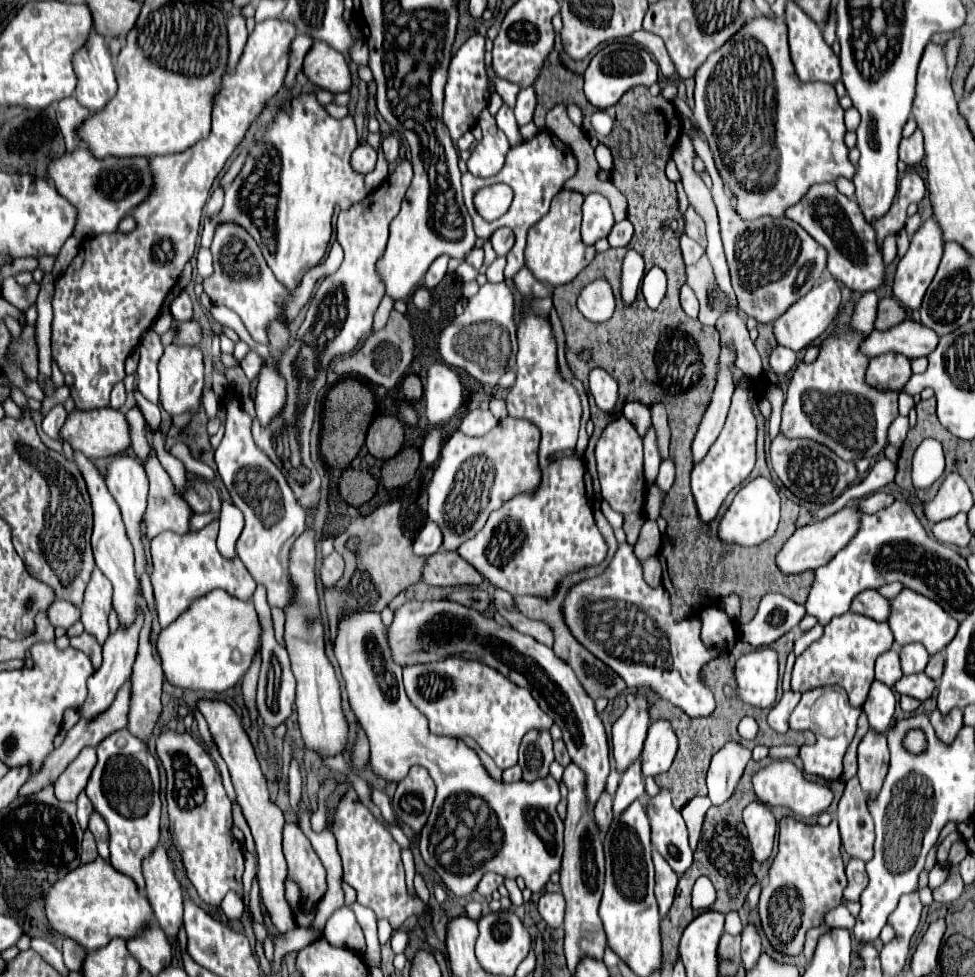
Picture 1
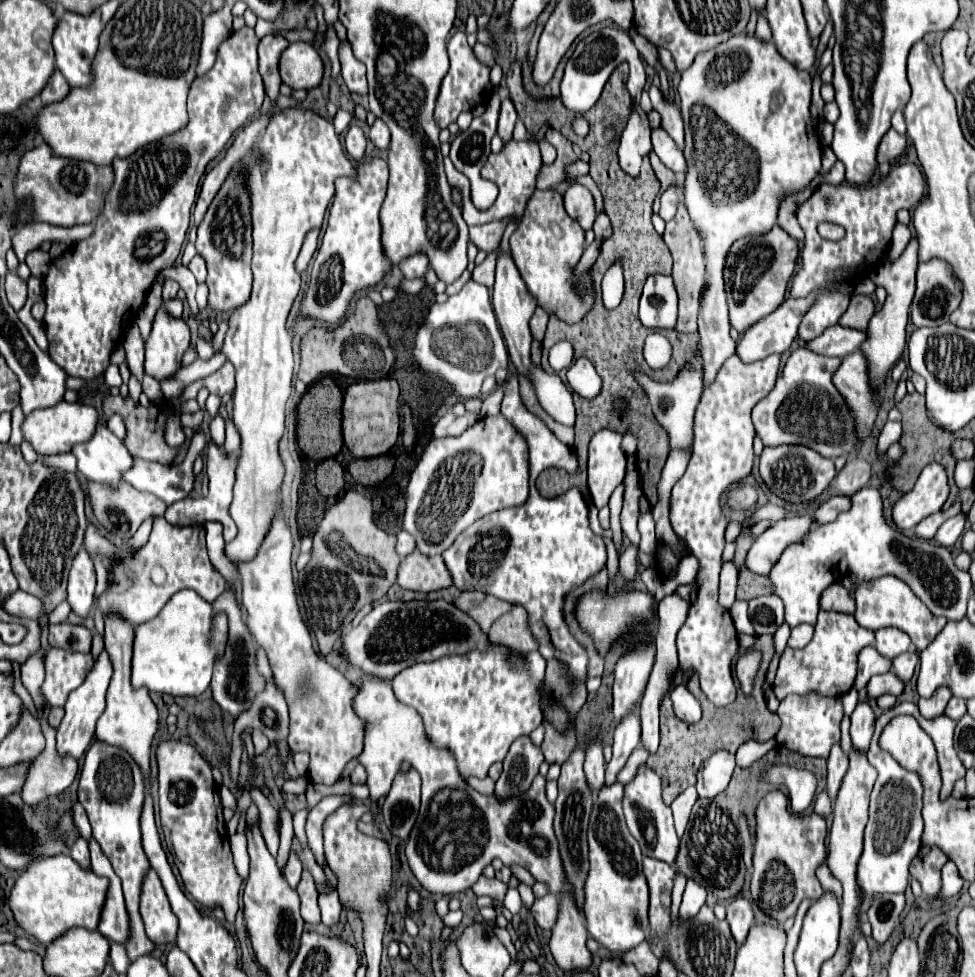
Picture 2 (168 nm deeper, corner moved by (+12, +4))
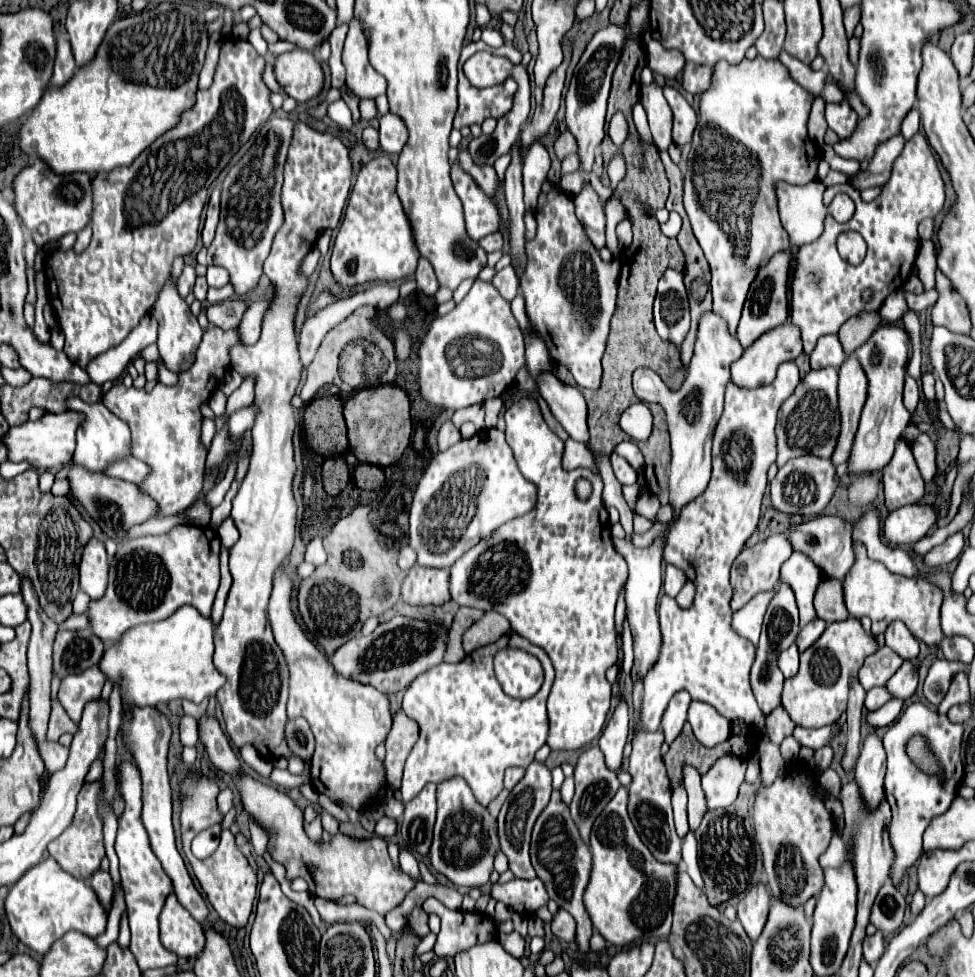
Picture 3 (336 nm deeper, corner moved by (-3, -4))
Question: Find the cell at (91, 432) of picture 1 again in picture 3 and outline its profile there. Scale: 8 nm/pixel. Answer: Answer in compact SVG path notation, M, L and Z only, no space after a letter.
M61 412L61 414L43 414L39 420L27 420L21 426L9 428L1 444L7 448L7 460L11 462L29 462L33 468L51 470L67 464L75 452L75 430L83 422L83 416L77 412Z

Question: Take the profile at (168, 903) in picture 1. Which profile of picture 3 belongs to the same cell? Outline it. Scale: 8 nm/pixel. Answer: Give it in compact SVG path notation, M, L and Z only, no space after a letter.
M171 894L161 912L161 944L175 952L177 956L197 956L205 946L205 934L199 922L195 922L189 912L179 904L175 894Z

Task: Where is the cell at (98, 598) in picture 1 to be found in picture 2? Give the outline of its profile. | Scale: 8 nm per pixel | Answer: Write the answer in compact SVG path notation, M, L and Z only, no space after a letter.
M82 548L78 552L78 556L74 558L74 564L72 564L70 576L68 576L68 604L72 606L72 612L76 616L80 616L80 618L90 616L94 588L96 588L94 564L88 558L88 552Z

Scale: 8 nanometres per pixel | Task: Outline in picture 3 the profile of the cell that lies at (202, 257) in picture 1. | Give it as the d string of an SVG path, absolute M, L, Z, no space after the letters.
M209 266L207 268L207 284L213 288L223 288L225 284L229 284L229 276L225 268L217 268L217 266Z

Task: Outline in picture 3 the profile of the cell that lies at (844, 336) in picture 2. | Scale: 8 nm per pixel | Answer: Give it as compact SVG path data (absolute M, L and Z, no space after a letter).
M821 336L819 344L811 352L811 368L825 368L835 366L839 368L845 360L845 352L837 340L837 336Z

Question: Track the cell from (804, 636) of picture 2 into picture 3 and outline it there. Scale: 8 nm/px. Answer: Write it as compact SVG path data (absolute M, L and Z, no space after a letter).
M815 618L815 620L811 620L811 624L807 624L807 626L803 626L801 630L799 630L799 636L797 636L797 648L799 648L799 652L803 652L805 648L809 648L821 634L823 634L823 630L825 630L825 620L819 620L819 618Z

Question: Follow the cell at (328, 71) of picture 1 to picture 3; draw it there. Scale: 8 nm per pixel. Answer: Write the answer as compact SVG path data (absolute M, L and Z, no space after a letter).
M297 48L293 52L279 54L273 70L279 86L297 102L315 98L323 88L323 70L311 52Z

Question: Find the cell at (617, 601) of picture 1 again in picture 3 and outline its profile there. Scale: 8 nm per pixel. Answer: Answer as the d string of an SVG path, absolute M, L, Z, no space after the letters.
M693 702L687 720L693 728L695 738L707 748L717 746L731 736L731 722L705 702Z

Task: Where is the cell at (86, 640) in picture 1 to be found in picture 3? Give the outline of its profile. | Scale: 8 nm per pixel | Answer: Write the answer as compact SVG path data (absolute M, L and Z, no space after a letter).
M89 628L75 630L75 632L67 632L67 630L57 632L53 644L53 676L59 676L59 680L63 680L63 676L85 672L87 668L99 664L103 650L105 650L103 642Z

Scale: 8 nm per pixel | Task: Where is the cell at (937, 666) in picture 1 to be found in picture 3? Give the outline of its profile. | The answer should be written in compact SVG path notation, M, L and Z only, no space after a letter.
M905 660L903 666L891 676L891 680L887 680L885 688L887 688L887 692L891 692L893 698L907 700L917 690L917 680L919 680L917 668L909 660Z

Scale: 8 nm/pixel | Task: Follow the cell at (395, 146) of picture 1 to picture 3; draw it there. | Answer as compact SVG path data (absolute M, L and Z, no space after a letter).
M391 112L379 118L379 132L381 132L381 148L387 154L399 154L409 138L405 122Z

